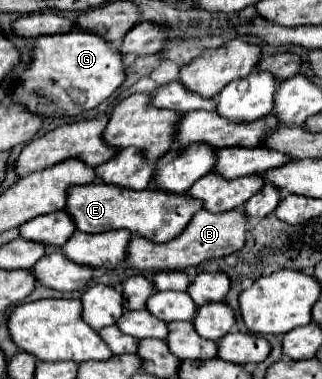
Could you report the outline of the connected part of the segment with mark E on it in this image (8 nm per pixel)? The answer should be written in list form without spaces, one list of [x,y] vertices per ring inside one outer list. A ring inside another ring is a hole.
[[[91,183],[91,185],[75,185],[69,189],[65,211],[75,217],[75,225],[83,233],[103,233],[111,229],[129,229],[131,233],[143,235],[145,239],[165,243],[179,237],[193,215],[203,209],[203,201],[189,197],[187,193],[163,193],[161,189],[123,189],[119,185],[107,183]]]

